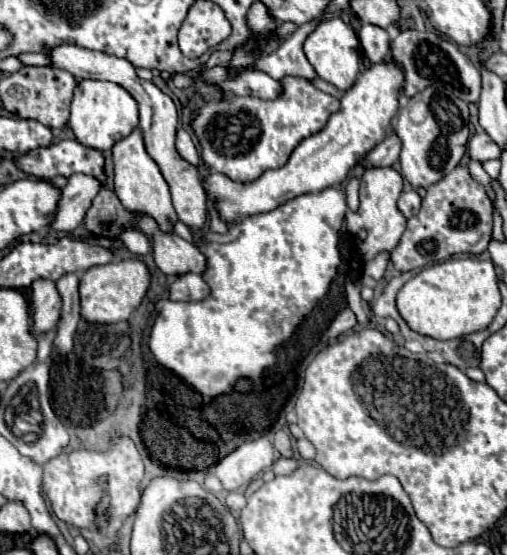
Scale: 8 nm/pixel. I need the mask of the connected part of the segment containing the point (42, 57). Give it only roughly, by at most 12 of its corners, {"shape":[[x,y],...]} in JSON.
{"shape":[[20,54],[26,66],[52,66],[46,54]]}

